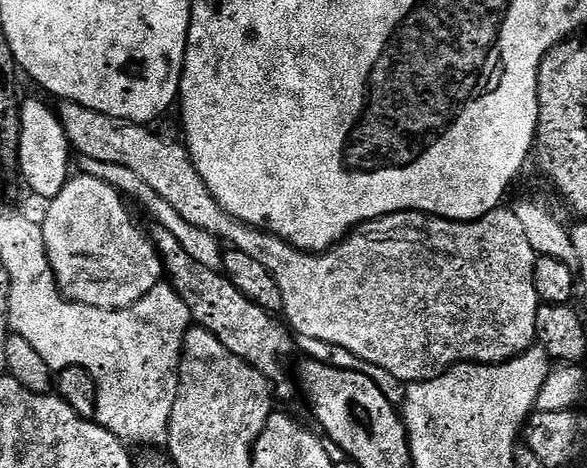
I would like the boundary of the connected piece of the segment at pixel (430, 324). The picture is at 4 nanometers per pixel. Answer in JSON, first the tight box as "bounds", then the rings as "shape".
{"bounds":[55,100,539,385],"shape":[[[69,100],[60,101],[55,108],[55,116],[60,121],[69,147],[78,157],[86,156],[93,158],[96,162],[114,164],[115,166],[127,166],[130,172],[137,174],[165,202],[181,215],[192,226],[197,226],[207,234],[216,236],[228,247],[237,248],[241,253],[247,254],[249,258],[259,262],[274,279],[275,285],[282,295],[282,306],[280,311],[285,314],[284,323],[294,333],[306,336],[309,340],[318,340],[321,344],[330,344],[333,348],[342,348],[350,352],[357,360],[370,364],[373,368],[382,368],[389,376],[397,380],[405,380],[406,385],[417,384],[420,380],[429,380],[433,376],[440,376],[442,372],[450,369],[455,364],[502,364],[511,358],[521,356],[529,348],[534,347],[537,335],[535,334],[535,314],[539,307],[537,291],[531,279],[531,265],[535,260],[535,253],[530,248],[525,236],[523,226],[519,226],[519,218],[516,211],[507,210],[502,206],[495,211],[487,213],[478,220],[444,220],[442,216],[428,216],[426,212],[392,212],[386,216],[380,216],[375,220],[369,220],[366,224],[359,224],[348,235],[338,240],[332,248],[325,252],[301,252],[293,248],[277,236],[270,236],[260,229],[251,228],[247,224],[240,224],[231,216],[225,215],[213,200],[213,195],[207,190],[205,183],[199,178],[199,174],[193,169],[193,163],[189,160],[189,152],[186,151],[184,143],[172,144],[169,138],[162,138],[156,131],[140,124],[126,124],[123,120],[112,120],[107,114],[99,114],[95,110],[87,110],[87,106],[73,104]]]}

